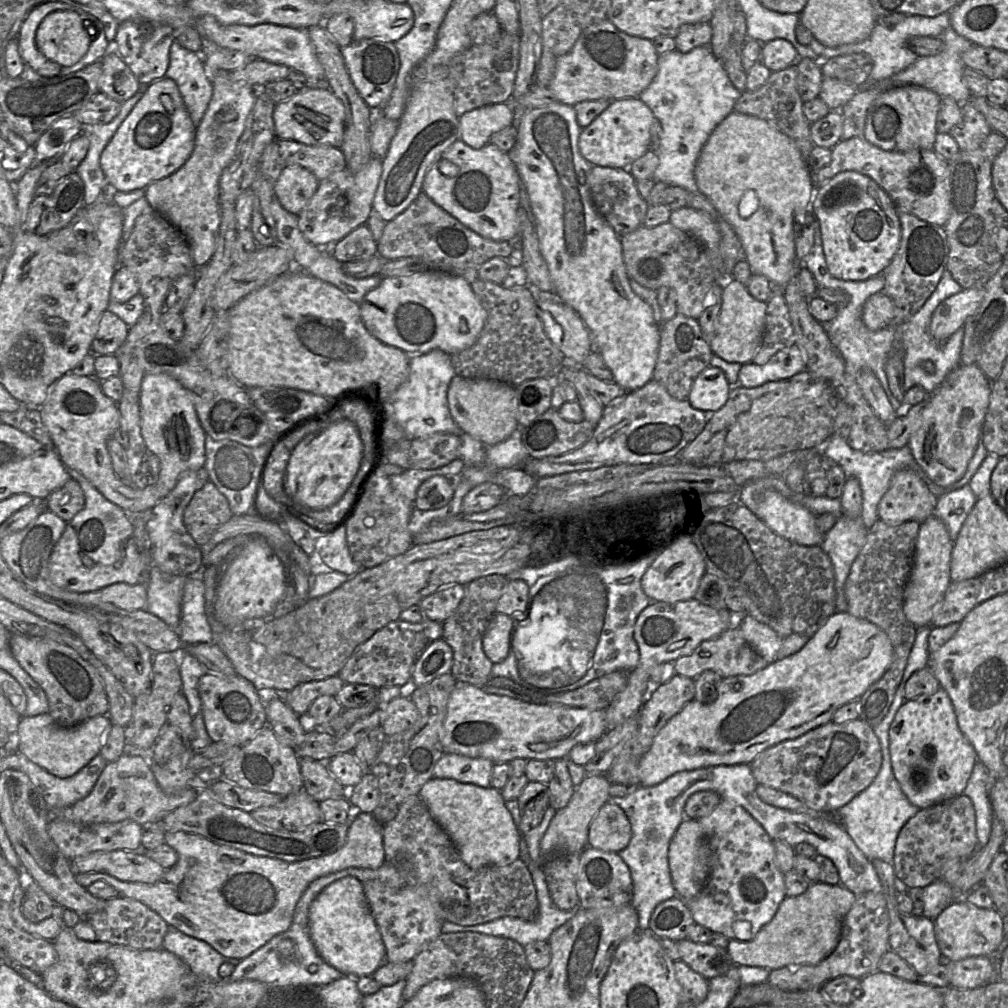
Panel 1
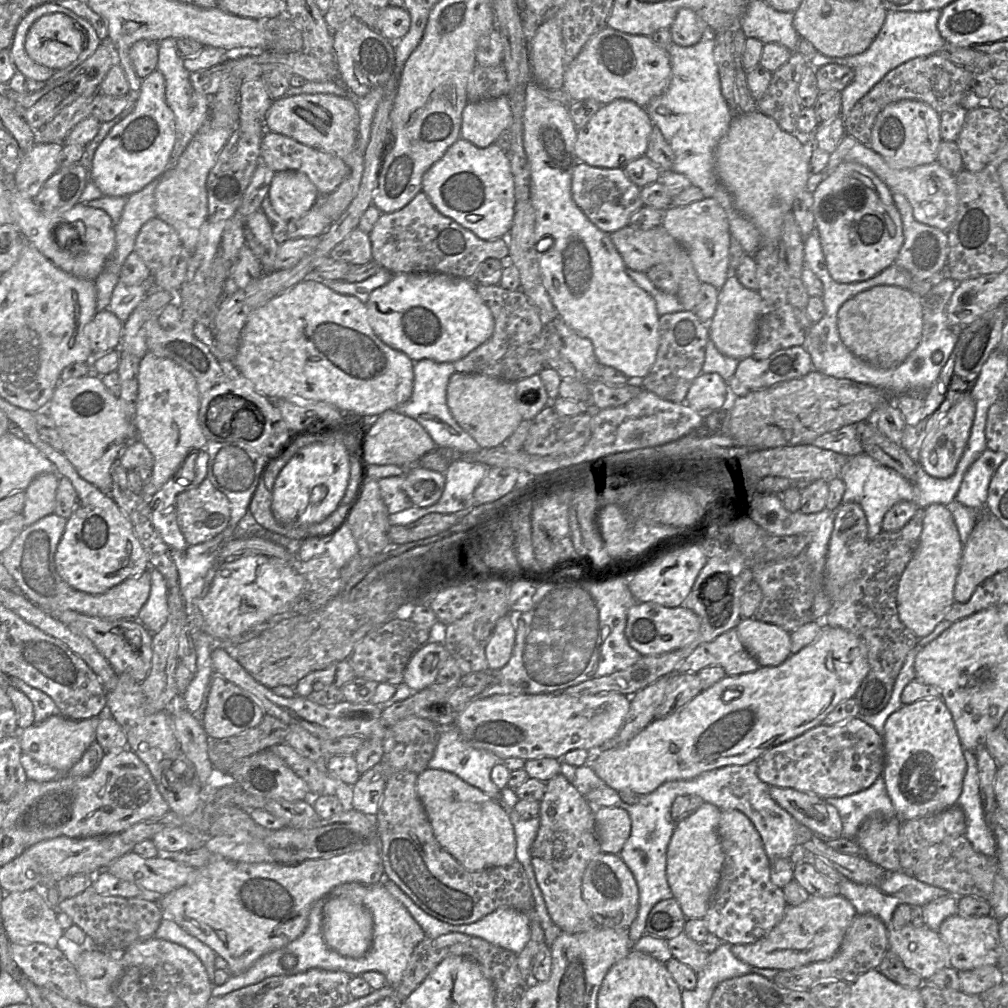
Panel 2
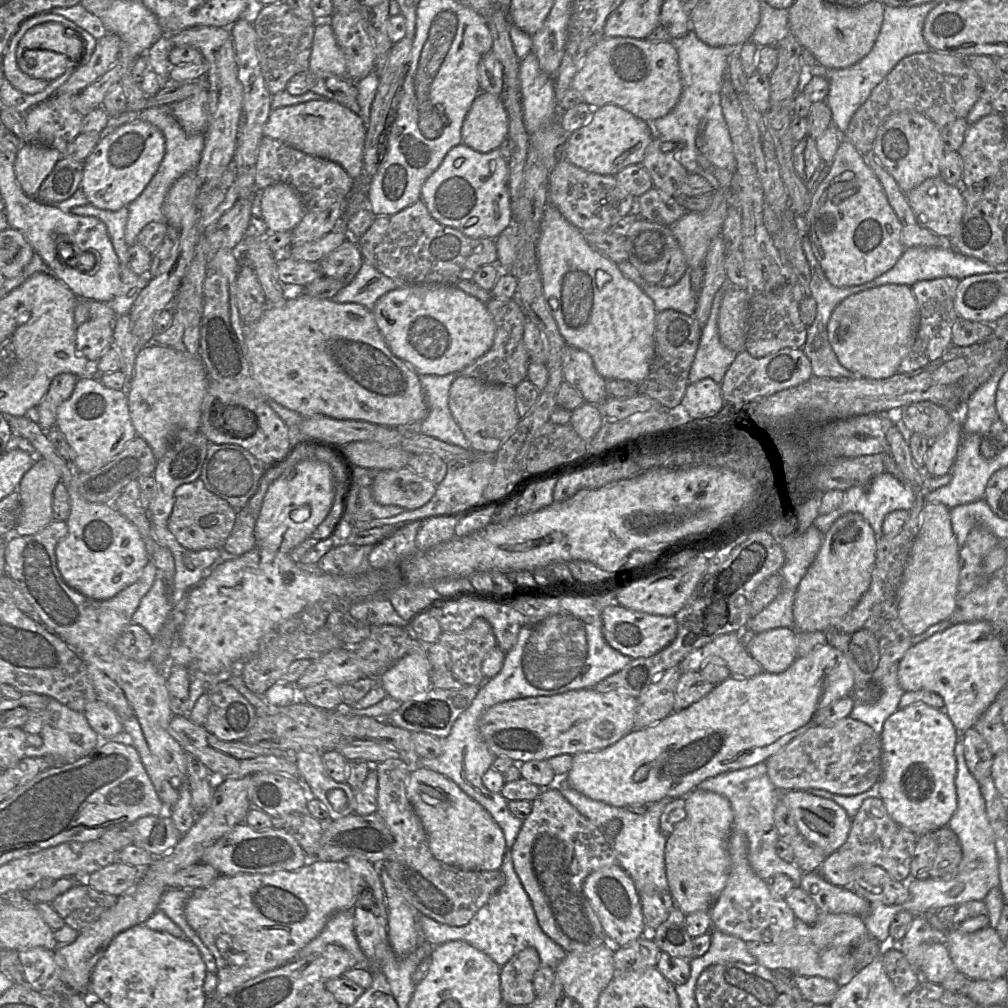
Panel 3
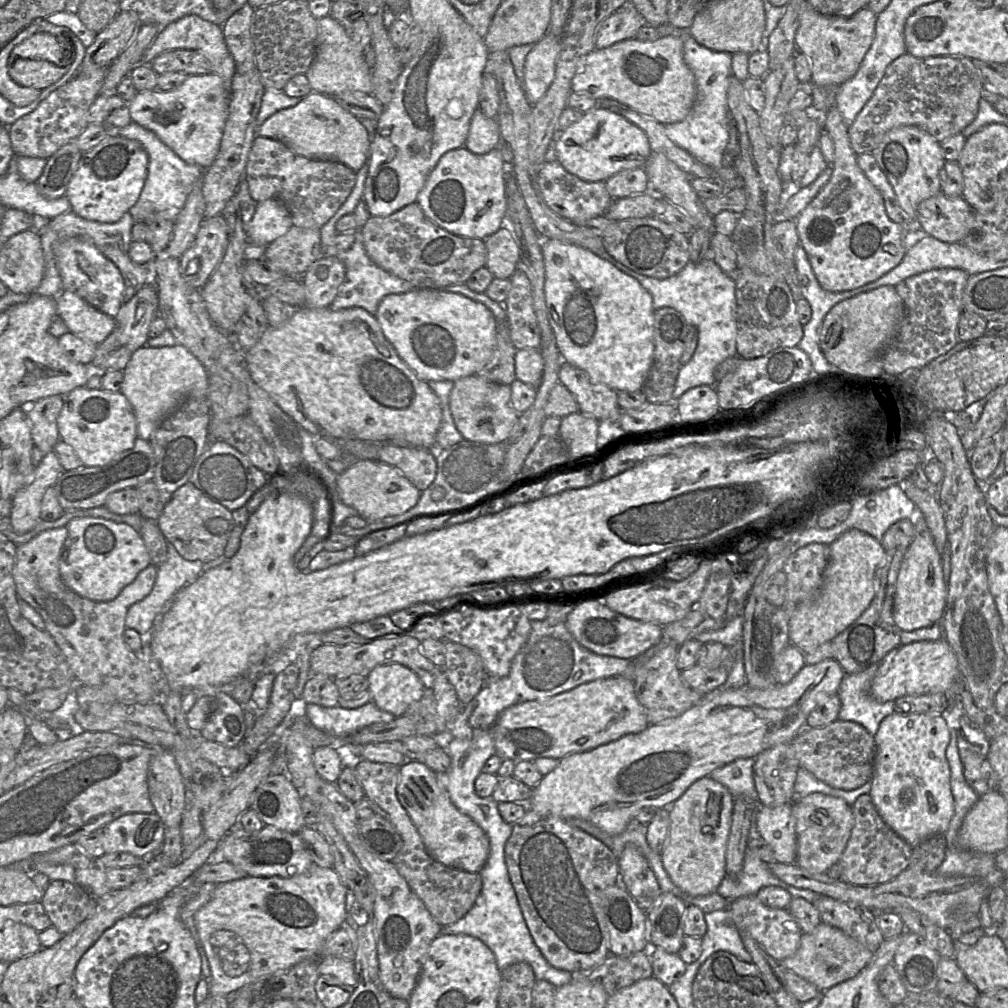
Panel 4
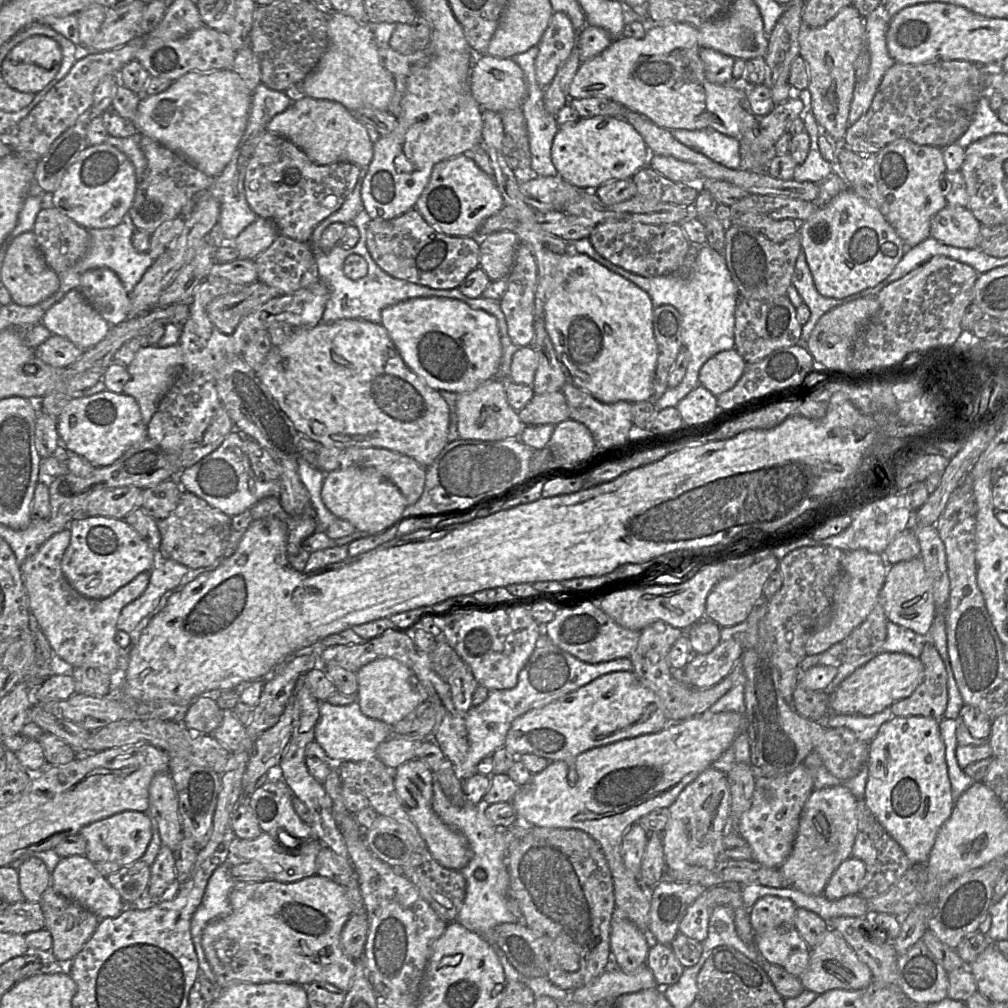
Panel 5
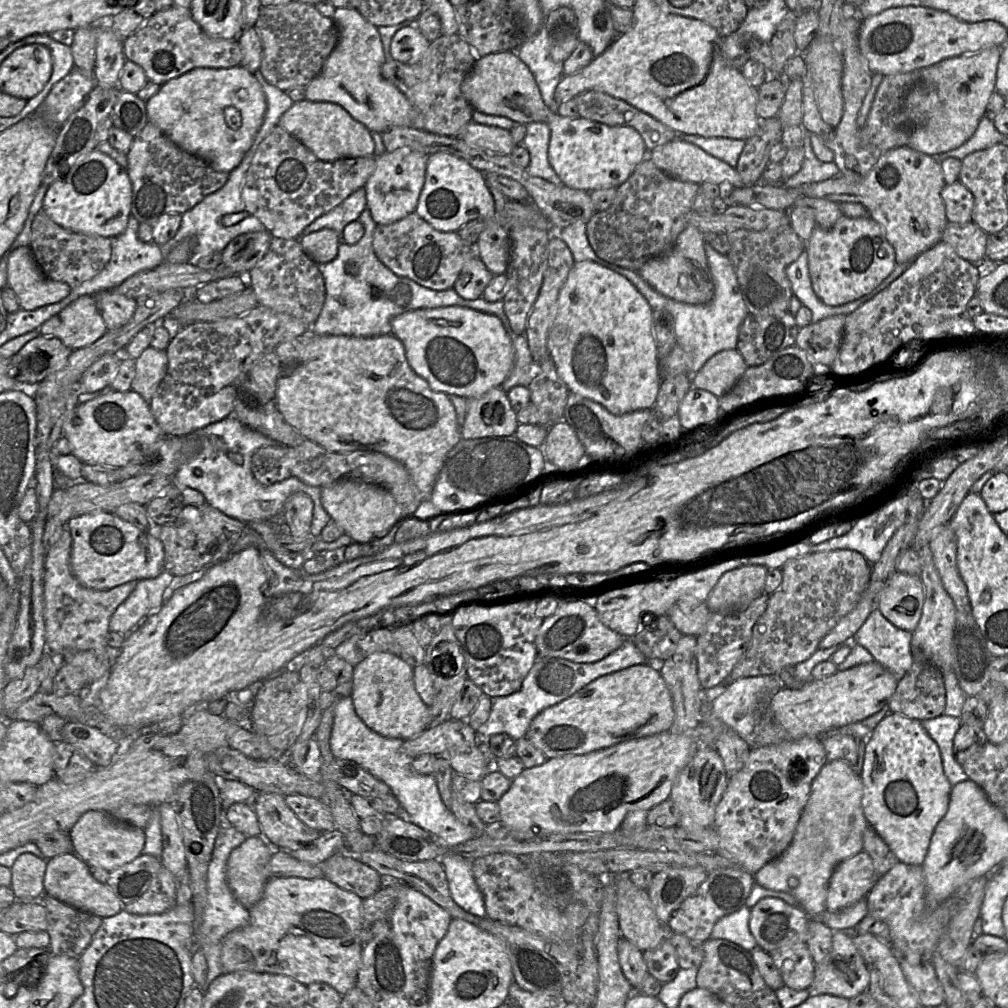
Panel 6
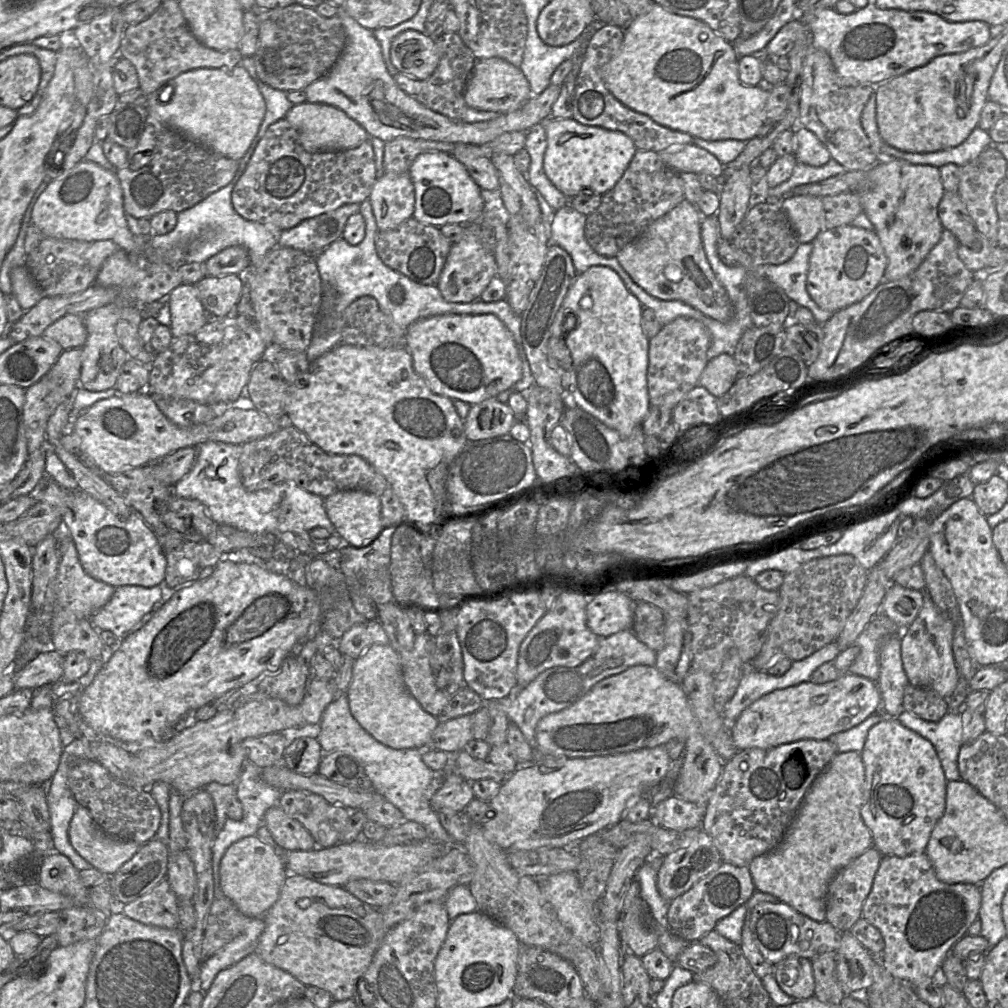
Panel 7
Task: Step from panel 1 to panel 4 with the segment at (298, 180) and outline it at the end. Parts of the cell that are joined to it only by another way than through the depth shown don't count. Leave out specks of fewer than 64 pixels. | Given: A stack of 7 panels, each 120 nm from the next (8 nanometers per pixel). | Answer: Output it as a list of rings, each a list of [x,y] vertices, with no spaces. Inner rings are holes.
[[[277,199],[257,203],[256,211],[247,230],[248,244],[267,247],[285,235],[293,226],[289,211]]]

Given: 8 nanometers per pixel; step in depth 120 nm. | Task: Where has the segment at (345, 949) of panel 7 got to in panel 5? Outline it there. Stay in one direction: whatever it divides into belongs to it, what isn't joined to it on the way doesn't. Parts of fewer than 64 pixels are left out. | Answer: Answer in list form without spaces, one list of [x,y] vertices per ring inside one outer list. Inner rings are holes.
[[[316,873],[299,881],[289,883],[282,883],[268,877],[267,879],[258,882],[237,883],[231,891],[229,899],[231,904],[230,913],[208,924],[204,929],[202,936],[202,946],[205,956],[213,971],[214,979],[221,989],[238,983],[267,983],[273,981],[296,983],[302,984],[303,986],[306,986],[314,981],[328,982],[334,984],[342,991],[347,991],[350,988],[355,974],[356,961],[347,956],[343,952],[340,945],[341,931],[348,918],[352,915],[352,906],[348,899],[347,891],[344,885]]]

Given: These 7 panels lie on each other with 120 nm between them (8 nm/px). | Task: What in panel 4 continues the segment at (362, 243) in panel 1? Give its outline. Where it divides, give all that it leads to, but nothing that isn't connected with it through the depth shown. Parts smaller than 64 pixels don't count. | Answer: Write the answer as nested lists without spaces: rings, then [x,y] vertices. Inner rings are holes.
[[[322,256],[314,262],[302,277],[306,290],[304,307],[330,307],[346,278],[346,268],[333,256]]]

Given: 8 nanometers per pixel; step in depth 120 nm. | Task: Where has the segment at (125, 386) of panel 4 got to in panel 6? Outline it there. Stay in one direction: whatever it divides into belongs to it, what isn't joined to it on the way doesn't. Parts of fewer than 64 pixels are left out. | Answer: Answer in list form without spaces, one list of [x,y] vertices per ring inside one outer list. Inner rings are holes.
[[[148,347],[136,359],[136,375],[131,390],[139,393],[150,404],[166,376],[168,357],[165,350]]]

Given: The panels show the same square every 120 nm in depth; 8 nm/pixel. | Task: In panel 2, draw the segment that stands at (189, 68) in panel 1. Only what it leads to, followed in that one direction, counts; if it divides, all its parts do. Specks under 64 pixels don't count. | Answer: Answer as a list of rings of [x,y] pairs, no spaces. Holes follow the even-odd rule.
[[[165,39],[158,43],[159,53],[158,53],[158,64],[156,71],[159,71],[163,74],[165,78],[165,98],[167,105],[174,113],[175,117],[175,144],[171,152],[170,160],[168,163],[167,170],[173,168],[191,140],[198,133],[200,128],[208,119],[211,112],[211,97],[197,93],[191,85],[190,75],[191,73],[184,67],[184,58],[180,56],[177,51],[177,44],[175,39]]]

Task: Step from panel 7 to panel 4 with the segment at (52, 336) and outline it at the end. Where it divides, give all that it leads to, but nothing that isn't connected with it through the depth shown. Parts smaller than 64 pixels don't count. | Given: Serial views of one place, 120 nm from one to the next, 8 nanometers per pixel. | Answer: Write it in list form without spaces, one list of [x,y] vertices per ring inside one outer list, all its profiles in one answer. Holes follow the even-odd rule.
[[[62,291],[56,298],[56,316],[65,323],[68,331],[77,337],[100,345],[116,328],[115,318],[97,310],[78,295],[70,291]]]

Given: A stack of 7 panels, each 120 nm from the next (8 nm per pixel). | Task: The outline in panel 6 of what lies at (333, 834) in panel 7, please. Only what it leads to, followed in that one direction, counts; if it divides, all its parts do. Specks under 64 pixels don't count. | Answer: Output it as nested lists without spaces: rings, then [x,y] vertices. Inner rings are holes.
[[[301,794],[287,795],[285,802],[308,827],[320,832],[329,832],[335,828],[332,813],[326,802]]]

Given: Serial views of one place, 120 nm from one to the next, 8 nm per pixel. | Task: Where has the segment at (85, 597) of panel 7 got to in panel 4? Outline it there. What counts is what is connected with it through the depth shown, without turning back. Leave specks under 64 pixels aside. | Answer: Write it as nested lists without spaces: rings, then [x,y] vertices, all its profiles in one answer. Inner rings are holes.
[[[66,526],[48,529],[27,543],[17,546],[13,577],[18,596],[41,615],[46,631],[51,634],[65,655],[77,684],[106,688],[116,696],[117,701],[124,703],[151,704],[158,702],[156,680],[150,674],[146,664],[124,642],[127,612],[133,604],[143,600],[152,591],[157,577],[157,567],[151,564],[142,570],[136,579],[124,587],[120,594],[111,601],[97,602],[86,599],[72,591],[60,575],[60,553],[67,536]]]

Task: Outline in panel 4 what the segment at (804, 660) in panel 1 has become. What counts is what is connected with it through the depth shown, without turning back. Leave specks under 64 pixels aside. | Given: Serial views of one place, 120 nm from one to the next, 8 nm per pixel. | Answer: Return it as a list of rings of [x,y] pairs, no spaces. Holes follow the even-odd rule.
[[[833,658],[825,659],[817,664],[806,664],[796,676],[787,684],[779,684],[770,689],[757,689],[748,686],[740,688],[722,688],[714,691],[710,695],[706,695],[701,702],[689,708],[683,714],[671,720],[664,720],[660,723],[650,724],[645,730],[639,733],[632,733],[622,736],[621,738],[598,746],[592,750],[575,753],[562,758],[557,767],[550,773],[543,776],[540,782],[532,788],[532,795],[526,803],[528,808],[537,810],[540,813],[547,813],[565,819],[578,818],[591,822],[602,831],[610,835],[618,835],[622,833],[628,824],[632,822],[636,814],[643,808],[654,807],[657,809],[670,807],[682,794],[698,779],[709,776],[710,773],[736,759],[740,758],[756,758],[756,756],[764,750],[772,748],[782,743],[791,742],[803,729],[807,726],[807,717],[817,702],[822,697],[826,697],[831,693],[838,693],[839,686],[845,675],[845,671],[839,662]]]

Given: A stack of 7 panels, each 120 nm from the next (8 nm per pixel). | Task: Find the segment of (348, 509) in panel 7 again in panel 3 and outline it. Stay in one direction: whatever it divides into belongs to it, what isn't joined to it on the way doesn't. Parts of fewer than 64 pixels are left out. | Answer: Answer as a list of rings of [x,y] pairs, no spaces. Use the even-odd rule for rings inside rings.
[[[410,468],[378,471],[371,482],[373,500],[381,506],[397,506],[405,511],[424,506],[436,491],[433,483]]]

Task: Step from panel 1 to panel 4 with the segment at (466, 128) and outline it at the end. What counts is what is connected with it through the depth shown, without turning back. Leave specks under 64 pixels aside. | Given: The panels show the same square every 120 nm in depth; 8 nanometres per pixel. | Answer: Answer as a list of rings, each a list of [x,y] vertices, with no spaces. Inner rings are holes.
[[[478,108],[470,122],[465,147],[474,154],[486,154],[501,142],[499,124],[496,118],[485,116]]]

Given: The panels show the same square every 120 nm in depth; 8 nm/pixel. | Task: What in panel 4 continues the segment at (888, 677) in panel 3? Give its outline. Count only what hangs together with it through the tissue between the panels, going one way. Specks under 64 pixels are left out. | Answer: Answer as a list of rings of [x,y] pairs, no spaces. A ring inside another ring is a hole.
[[[873,664],[863,672],[845,674],[838,689],[841,708],[839,720],[860,723],[872,736],[881,721],[894,712],[894,701],[880,702],[871,694],[872,681],[879,664]]]

